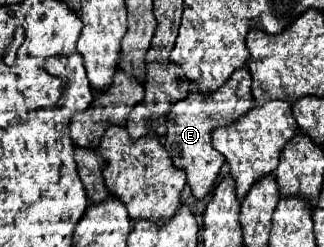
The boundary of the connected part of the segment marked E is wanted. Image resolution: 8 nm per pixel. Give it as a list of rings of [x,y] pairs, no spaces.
[[[238,69],[226,85],[218,91],[204,95],[204,93],[190,93],[188,99],[172,105],[168,115],[168,133],[166,133],[166,151],[174,163],[174,167],[184,169],[188,175],[188,185],[196,199],[204,199],[216,185],[220,169],[224,165],[224,157],[212,147],[212,129],[216,125],[228,125],[240,119],[248,109],[254,107],[252,91],[250,91],[250,73],[248,69]]]

